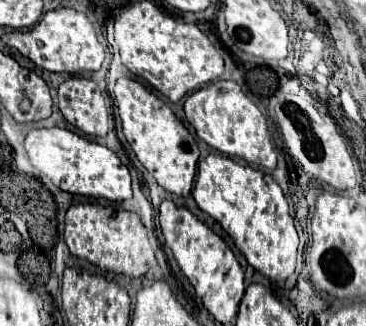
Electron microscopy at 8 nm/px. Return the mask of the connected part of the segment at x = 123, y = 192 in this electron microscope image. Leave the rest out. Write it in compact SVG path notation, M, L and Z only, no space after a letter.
M31 129L25 137L25 151L33 167L45 173L53 185L67 193L105 197L111 201L125 201L131 197L131 175L119 157L109 147L71 133L69 129Z

